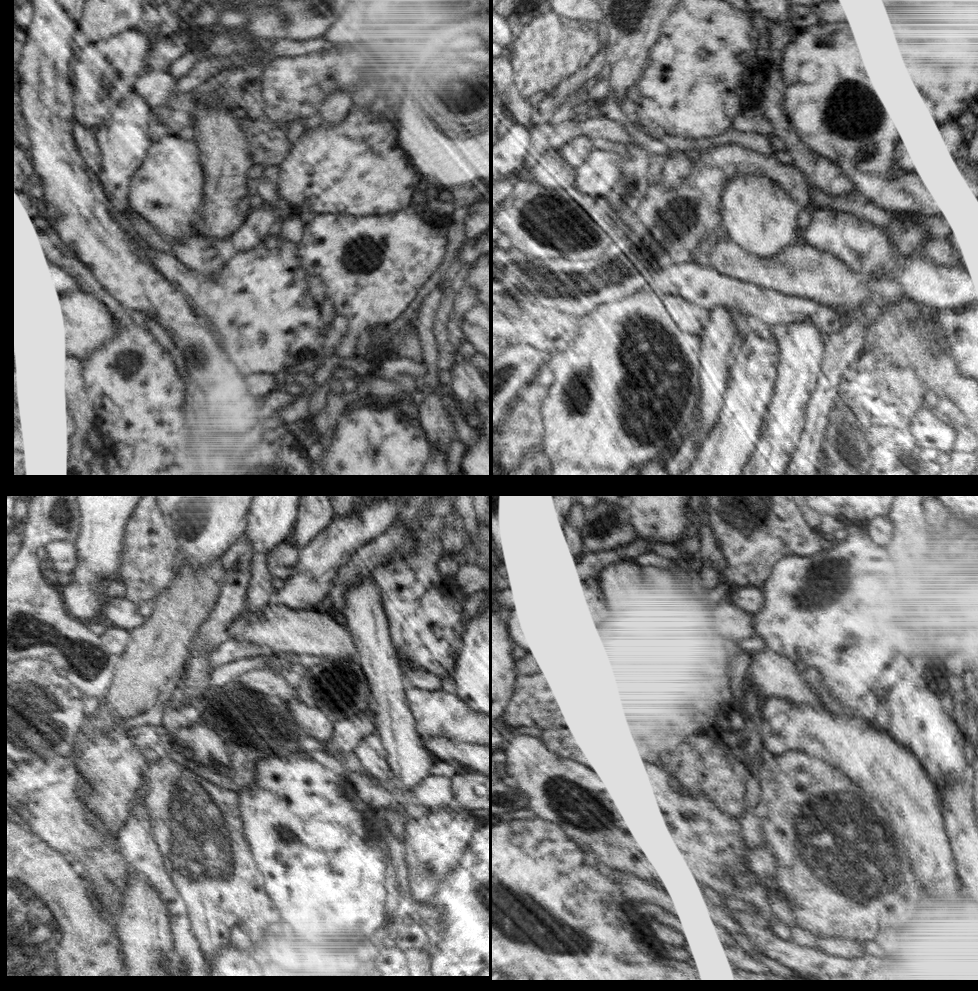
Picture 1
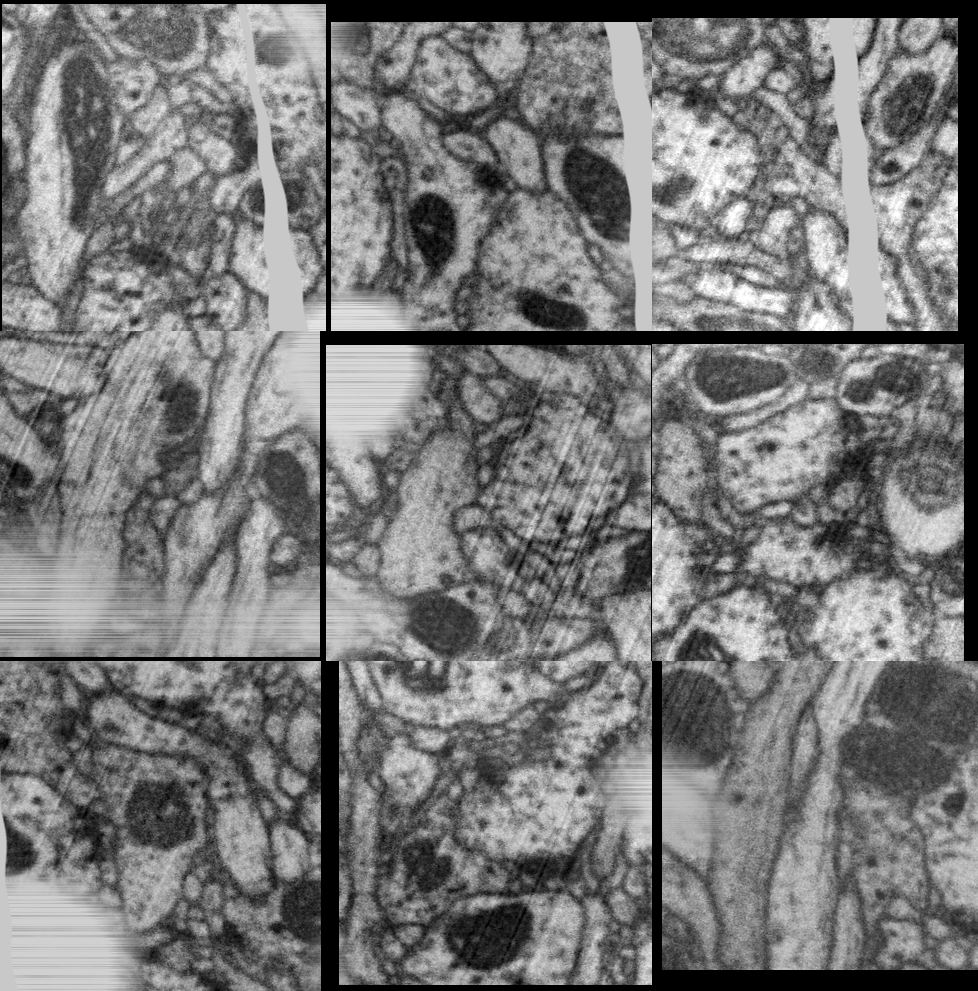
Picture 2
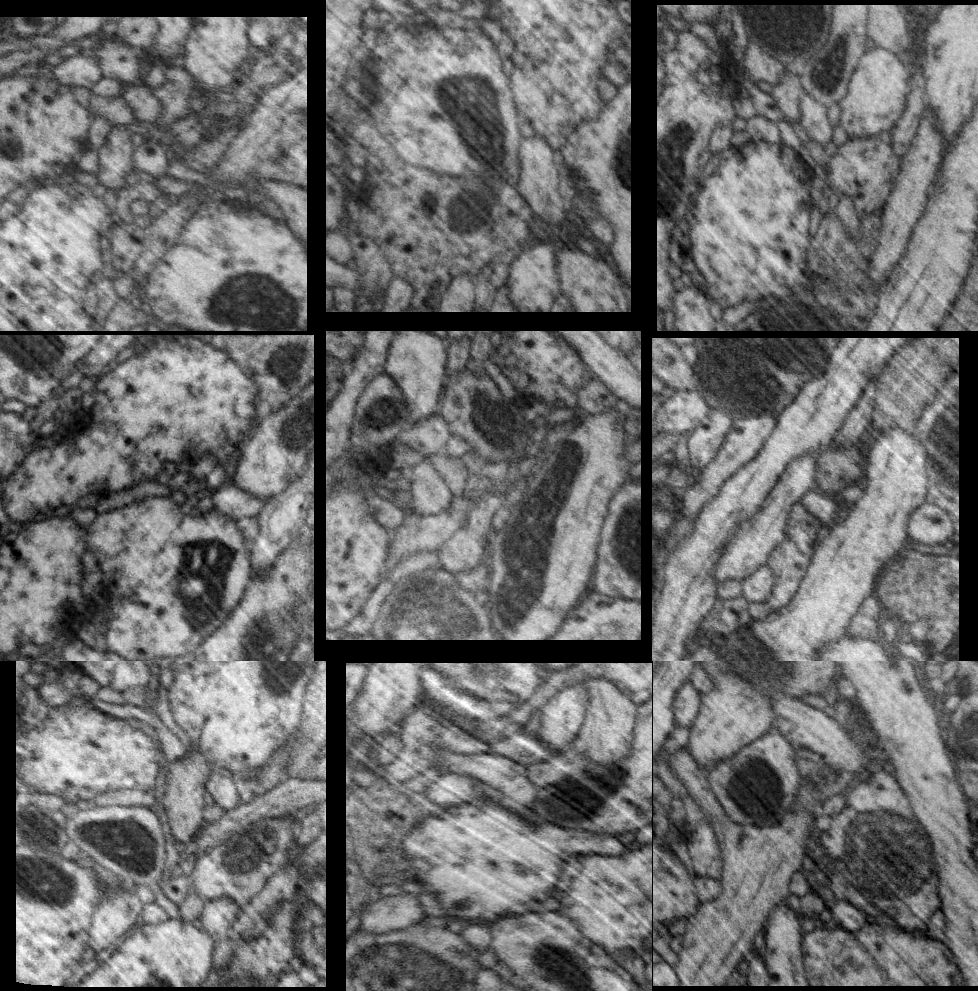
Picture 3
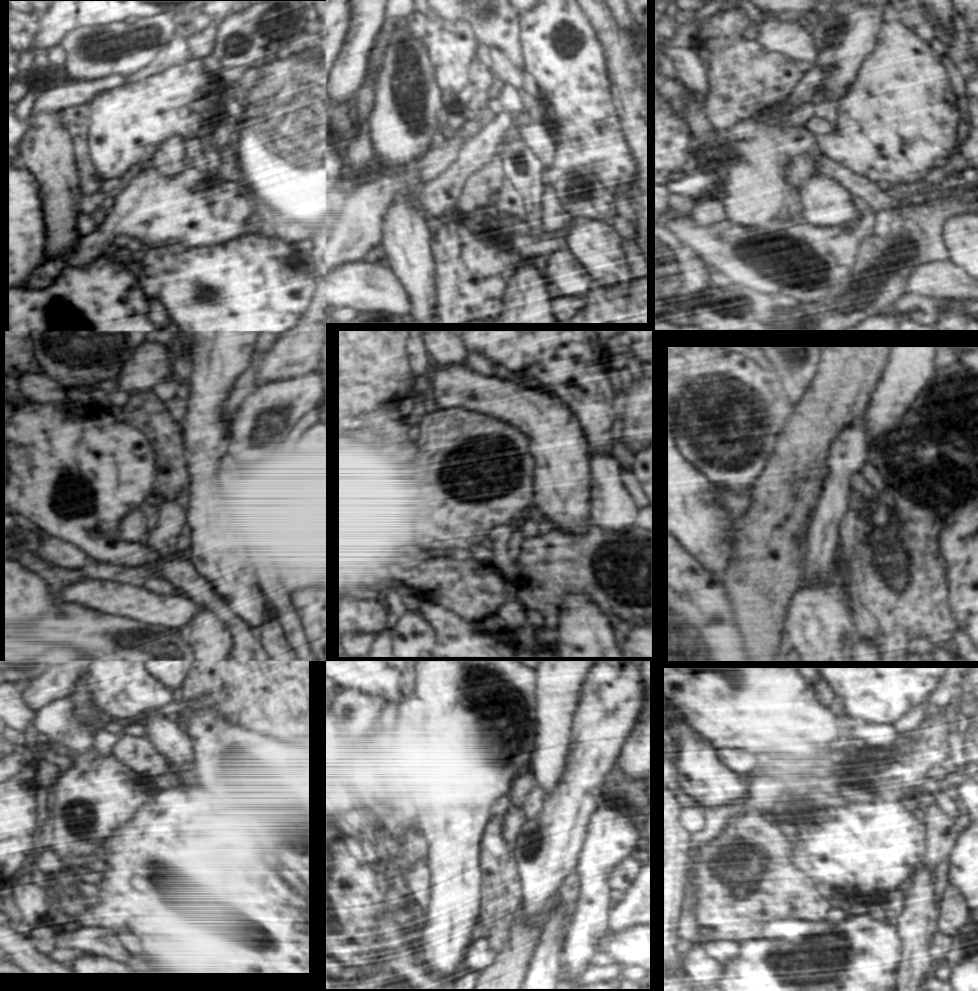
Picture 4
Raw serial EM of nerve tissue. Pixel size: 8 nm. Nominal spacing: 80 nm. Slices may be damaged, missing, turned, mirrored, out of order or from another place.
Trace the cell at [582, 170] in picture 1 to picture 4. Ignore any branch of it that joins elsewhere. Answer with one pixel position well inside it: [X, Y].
[827, 201]

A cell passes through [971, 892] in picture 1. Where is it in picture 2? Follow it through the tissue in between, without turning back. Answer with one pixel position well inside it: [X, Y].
[290, 846]

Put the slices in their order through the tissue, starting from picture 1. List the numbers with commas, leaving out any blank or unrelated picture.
1, 4, 2, 3

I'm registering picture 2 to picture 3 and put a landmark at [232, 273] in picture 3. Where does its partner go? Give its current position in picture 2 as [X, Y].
[508, 961]

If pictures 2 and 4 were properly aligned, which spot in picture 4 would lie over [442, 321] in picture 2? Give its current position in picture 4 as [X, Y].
[81, 903]

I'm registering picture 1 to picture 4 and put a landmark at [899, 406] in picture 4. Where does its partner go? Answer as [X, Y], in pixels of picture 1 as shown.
[188, 708]

